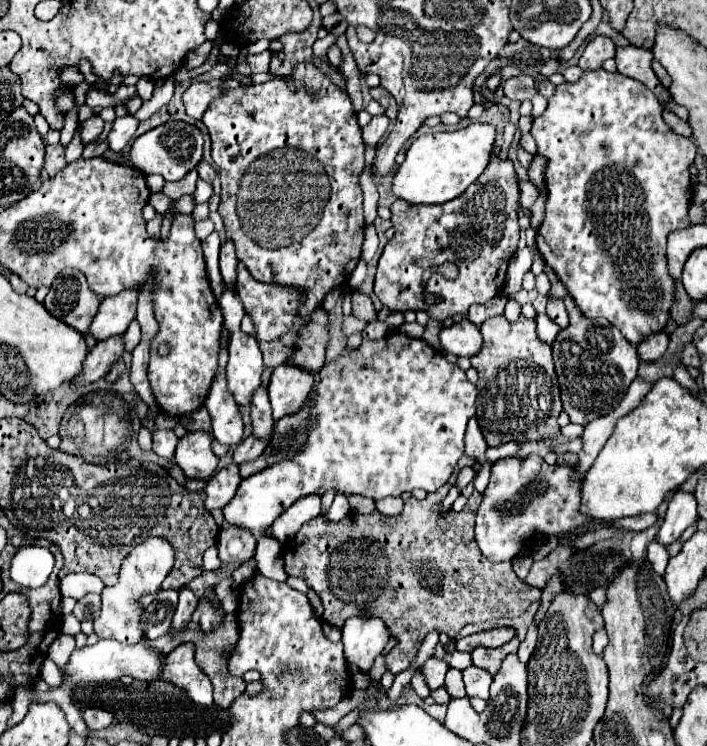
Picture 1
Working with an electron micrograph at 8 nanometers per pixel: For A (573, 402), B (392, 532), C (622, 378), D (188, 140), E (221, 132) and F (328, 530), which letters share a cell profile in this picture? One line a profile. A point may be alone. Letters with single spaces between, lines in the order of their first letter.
A C
B F
D
E

